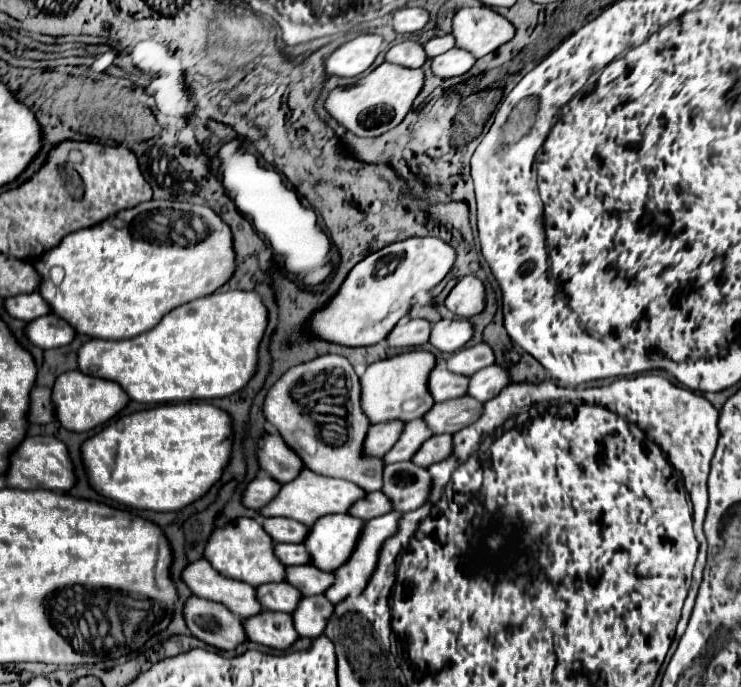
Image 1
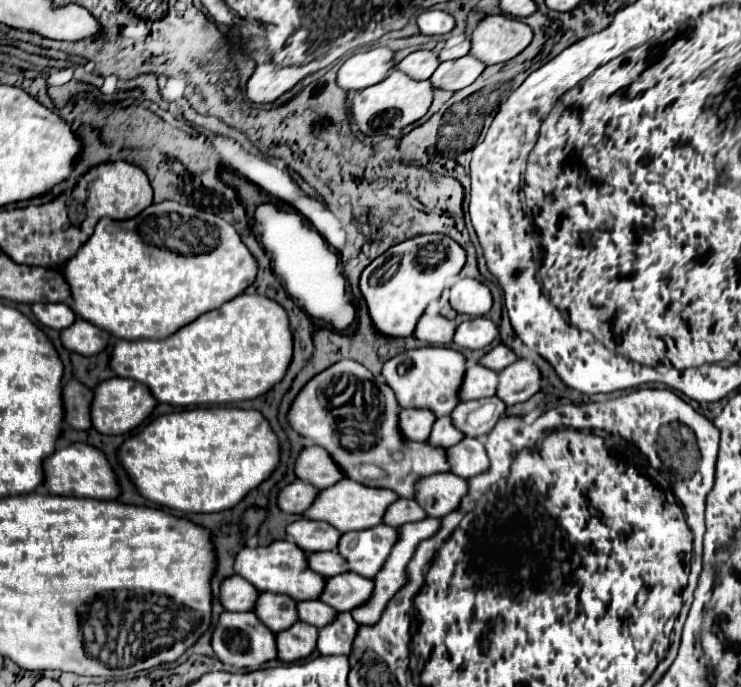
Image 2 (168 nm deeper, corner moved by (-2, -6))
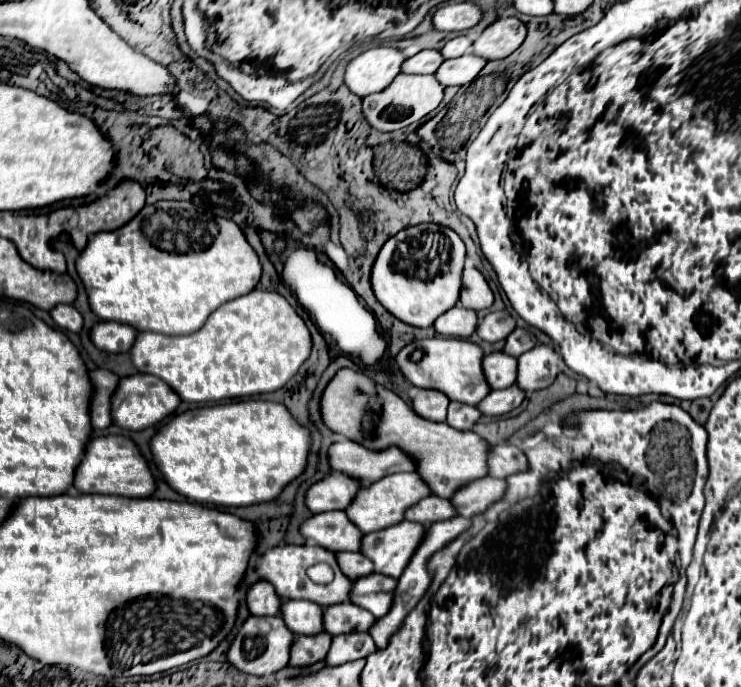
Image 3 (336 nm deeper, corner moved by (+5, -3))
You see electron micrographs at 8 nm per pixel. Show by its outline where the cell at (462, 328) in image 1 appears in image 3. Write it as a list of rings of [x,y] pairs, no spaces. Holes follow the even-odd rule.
[[[494,311],[486,315],[478,325],[478,335],[484,341],[504,341],[518,327],[516,319],[508,311]]]

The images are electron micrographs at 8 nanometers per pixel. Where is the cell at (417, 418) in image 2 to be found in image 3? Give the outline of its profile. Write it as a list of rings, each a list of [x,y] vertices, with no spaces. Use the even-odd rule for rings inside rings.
[[[422,389],[412,399],[414,411],[418,415],[422,415],[424,419],[430,419],[430,421],[446,421],[448,403],[450,403],[450,399],[444,393],[432,391],[432,389]]]

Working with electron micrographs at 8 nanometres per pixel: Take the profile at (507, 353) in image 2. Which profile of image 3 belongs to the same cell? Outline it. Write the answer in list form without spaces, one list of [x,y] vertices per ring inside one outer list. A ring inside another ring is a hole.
[[[520,327],[520,329],[516,329],[514,333],[510,333],[510,335],[508,335],[506,345],[504,345],[504,351],[506,351],[508,355],[520,357],[522,353],[530,351],[536,343],[538,343],[538,341],[536,341],[536,335],[534,335],[534,333],[530,333],[528,329]]]

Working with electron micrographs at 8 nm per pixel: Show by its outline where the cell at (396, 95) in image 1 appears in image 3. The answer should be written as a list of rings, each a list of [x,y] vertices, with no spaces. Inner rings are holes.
[[[400,73],[394,83],[382,93],[364,97],[364,117],[378,131],[396,131],[412,123],[420,123],[428,113],[432,113],[444,99],[444,87],[434,75],[406,75]]]

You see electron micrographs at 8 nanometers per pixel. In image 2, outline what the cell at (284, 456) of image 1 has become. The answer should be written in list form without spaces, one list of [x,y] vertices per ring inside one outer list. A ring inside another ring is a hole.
[[[317,446],[303,448],[293,470],[299,480],[305,480],[315,488],[331,486],[343,478],[343,474],[335,466],[335,462],[329,458],[329,454]]]

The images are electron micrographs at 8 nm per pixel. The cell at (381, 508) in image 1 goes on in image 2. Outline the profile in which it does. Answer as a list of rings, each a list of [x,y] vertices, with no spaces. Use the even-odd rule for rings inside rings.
[[[399,498],[399,502],[393,502],[393,506],[387,508],[387,514],[383,516],[383,522],[389,526],[403,526],[405,522],[417,522],[425,516],[423,510],[419,510],[419,506],[413,500],[403,500]]]

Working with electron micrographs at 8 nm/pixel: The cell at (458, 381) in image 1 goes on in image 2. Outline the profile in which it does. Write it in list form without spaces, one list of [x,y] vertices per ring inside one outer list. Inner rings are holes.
[[[471,364],[465,370],[461,388],[459,388],[459,400],[473,400],[473,398],[487,398],[495,394],[497,386],[497,374],[489,368],[483,368],[479,364]]]

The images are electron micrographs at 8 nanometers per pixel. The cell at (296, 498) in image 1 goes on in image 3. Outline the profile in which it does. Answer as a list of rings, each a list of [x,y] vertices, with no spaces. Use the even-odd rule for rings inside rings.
[[[394,473],[368,487],[362,487],[360,493],[356,495],[356,499],[352,501],[352,505],[346,509],[346,515],[360,527],[360,531],[372,533],[372,531],[380,531],[380,529],[392,527],[396,523],[402,523],[404,513],[412,505],[416,505],[420,499],[430,497],[430,495],[432,495],[432,491],[430,491],[428,483],[424,483],[424,479],[420,479],[418,473]]]

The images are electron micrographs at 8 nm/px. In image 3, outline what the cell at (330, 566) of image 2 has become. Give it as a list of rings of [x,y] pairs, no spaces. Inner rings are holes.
[[[338,553],[338,565],[344,571],[346,577],[350,579],[360,579],[364,575],[372,575],[372,561],[366,559],[366,555],[362,553]]]

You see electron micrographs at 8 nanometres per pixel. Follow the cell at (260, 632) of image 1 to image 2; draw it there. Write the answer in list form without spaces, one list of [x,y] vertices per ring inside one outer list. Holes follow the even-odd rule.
[[[295,622],[295,626],[275,634],[277,656],[283,662],[297,662],[307,658],[315,650],[317,628],[305,622]]]

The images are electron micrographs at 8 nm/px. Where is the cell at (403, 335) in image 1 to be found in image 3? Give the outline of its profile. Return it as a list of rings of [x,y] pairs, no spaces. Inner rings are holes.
[[[460,305],[452,307],[450,311],[446,311],[444,315],[438,317],[438,321],[434,323],[434,329],[444,335],[444,337],[460,337],[460,339],[468,339],[476,333],[478,327],[478,313],[468,311]]]

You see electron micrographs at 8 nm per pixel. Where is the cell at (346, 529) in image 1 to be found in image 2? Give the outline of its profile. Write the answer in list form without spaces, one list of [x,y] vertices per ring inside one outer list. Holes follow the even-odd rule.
[[[379,524],[371,530],[343,534],[343,538],[339,538],[337,552],[347,558],[351,572],[363,574],[363,578],[373,578],[381,570],[395,540],[397,530],[387,524]]]

